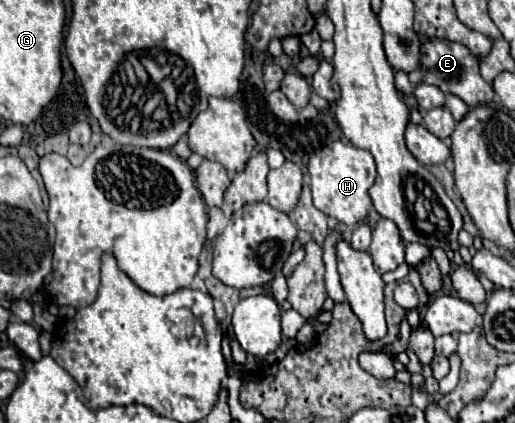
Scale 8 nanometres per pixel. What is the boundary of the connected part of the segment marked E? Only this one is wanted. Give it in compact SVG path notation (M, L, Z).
M427 39L423 43L423 65L421 71L425 75L423 83L429 85L437 85L441 87L445 93L453 93L457 97L461 97L465 103L469 103L469 107L479 107L493 101L495 91L489 83L485 83L485 79L479 73L479 63L471 57L471 53L467 51L465 45L461 43L449 43L443 39Z

